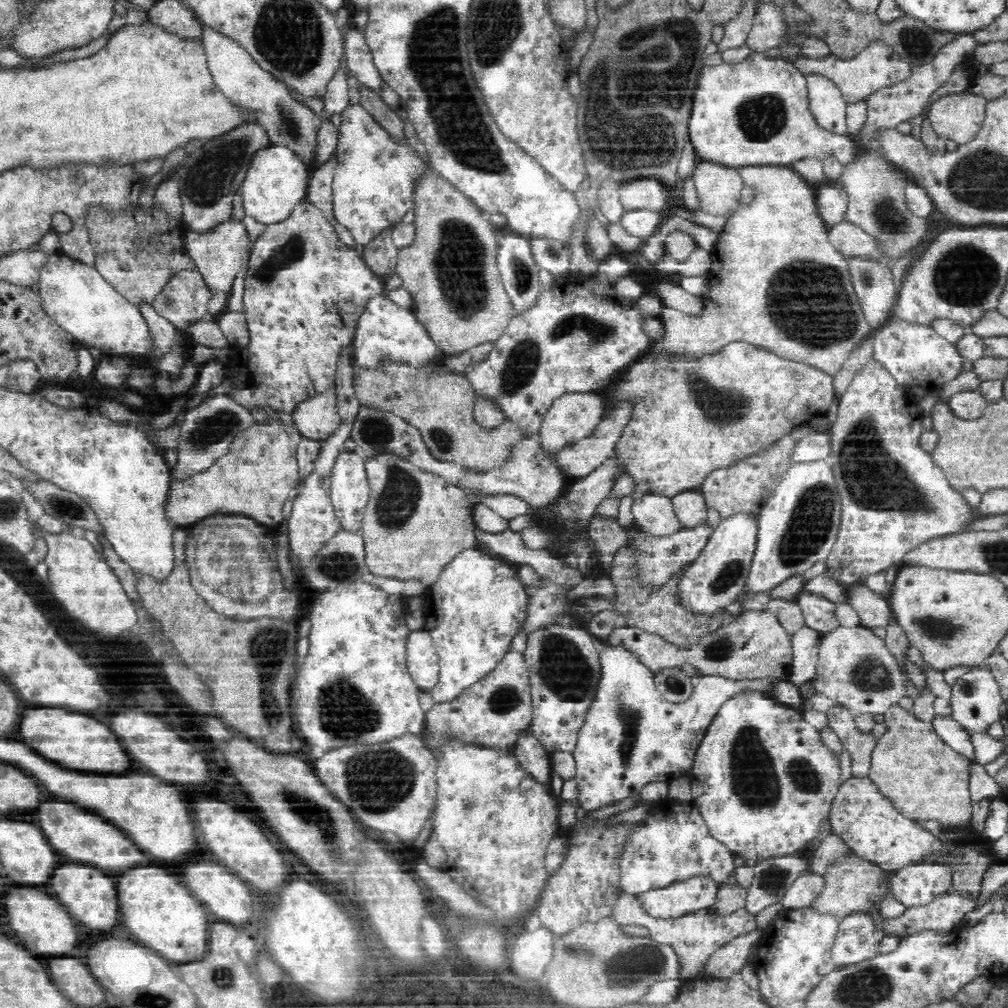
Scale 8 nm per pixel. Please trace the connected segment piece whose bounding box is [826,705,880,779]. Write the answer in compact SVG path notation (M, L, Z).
M844 705L832 706L826 713L830 728L851 756L853 778L869 778L872 752L880 744L880 738L872 731L862 732L854 722L856 713Z

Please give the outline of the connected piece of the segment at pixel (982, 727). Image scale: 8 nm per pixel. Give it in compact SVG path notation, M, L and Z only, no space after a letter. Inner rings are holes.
M974 667L961 677L955 678L952 689L952 712L961 726L967 731L985 732L991 722L999 720L1000 687L992 669L989 667Z

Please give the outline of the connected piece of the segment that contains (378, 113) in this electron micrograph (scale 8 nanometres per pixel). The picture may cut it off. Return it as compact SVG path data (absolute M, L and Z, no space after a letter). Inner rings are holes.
M358 84L358 92L360 92L360 100L364 108L382 125L386 127L392 134L404 137L403 131L404 123L396 115L396 110L392 110L386 102L382 99L380 92L368 87L368 85Z

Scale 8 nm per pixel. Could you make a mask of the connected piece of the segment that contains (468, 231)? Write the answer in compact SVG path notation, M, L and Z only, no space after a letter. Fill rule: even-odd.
M432 174L430 178L422 180L420 182L420 188L416 190L416 218L414 225L416 225L416 238L410 246L400 248L398 256L398 264L396 273L400 275L402 280L402 286L408 290L413 298L413 303L410 307L411 311L415 314L418 322L426 329L430 340L433 345L446 356L446 358L456 358L460 356L462 352L468 352L472 348L478 348L478 346L484 346L484 344L494 344L496 340L499 340L500 336L506 332L510 317L515 315L517 310L512 304L510 297L507 295L506 289L500 280L499 273L496 268L496 234L492 227L492 222L487 222L482 219L482 214L474 206L469 204L469 200L462 196L457 190L454 190L443 178L440 178L437 174Z

